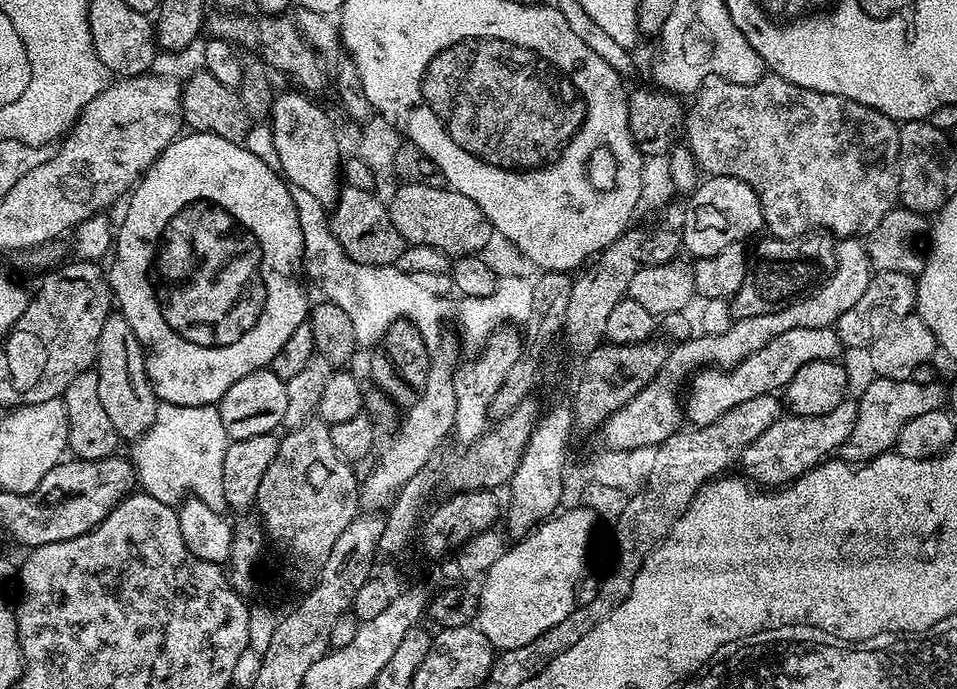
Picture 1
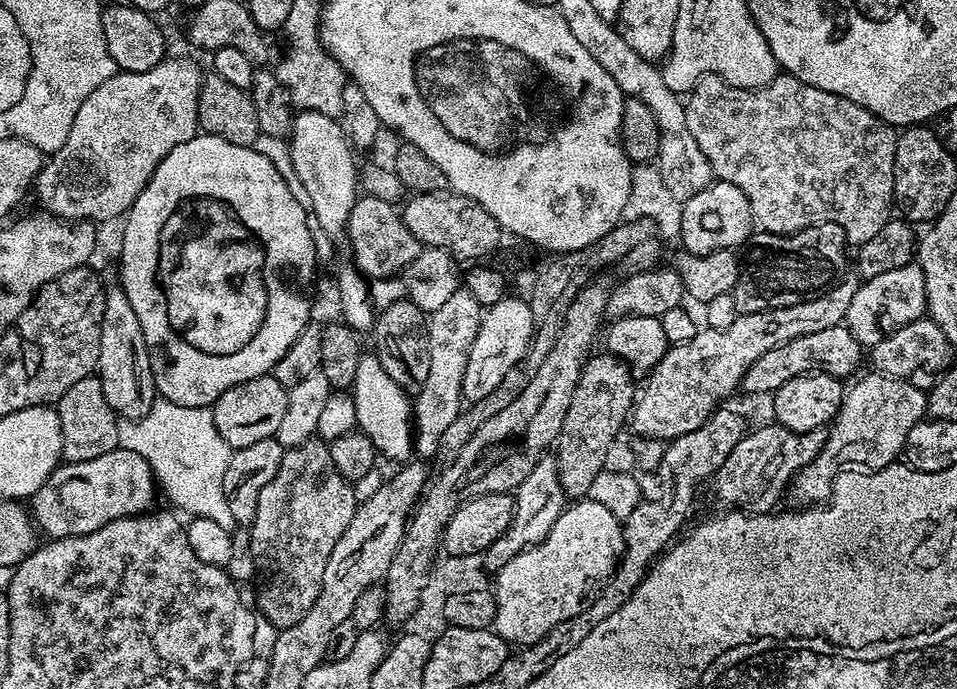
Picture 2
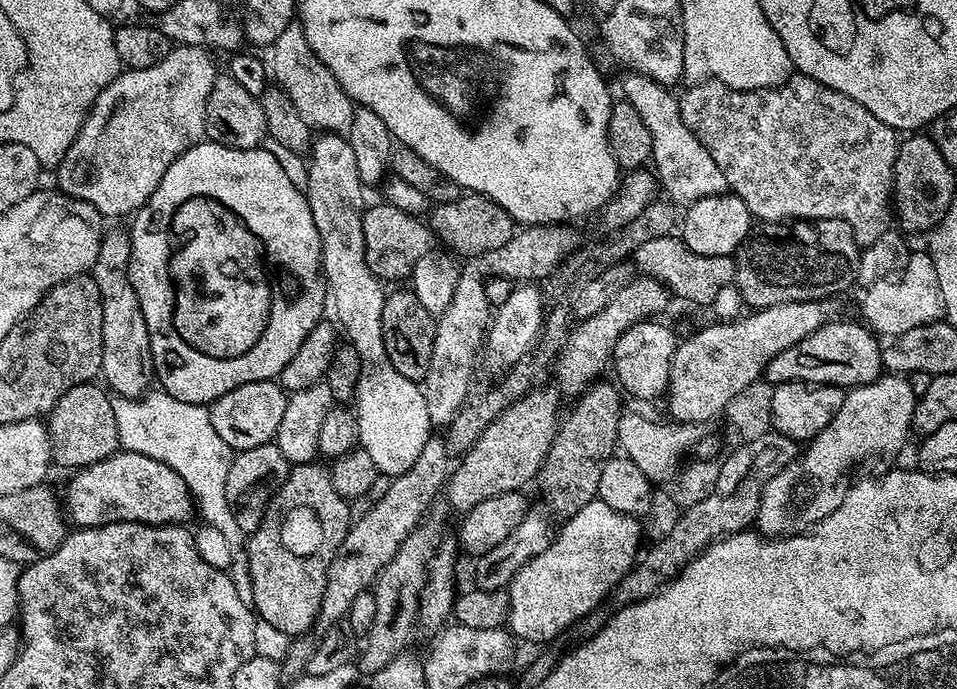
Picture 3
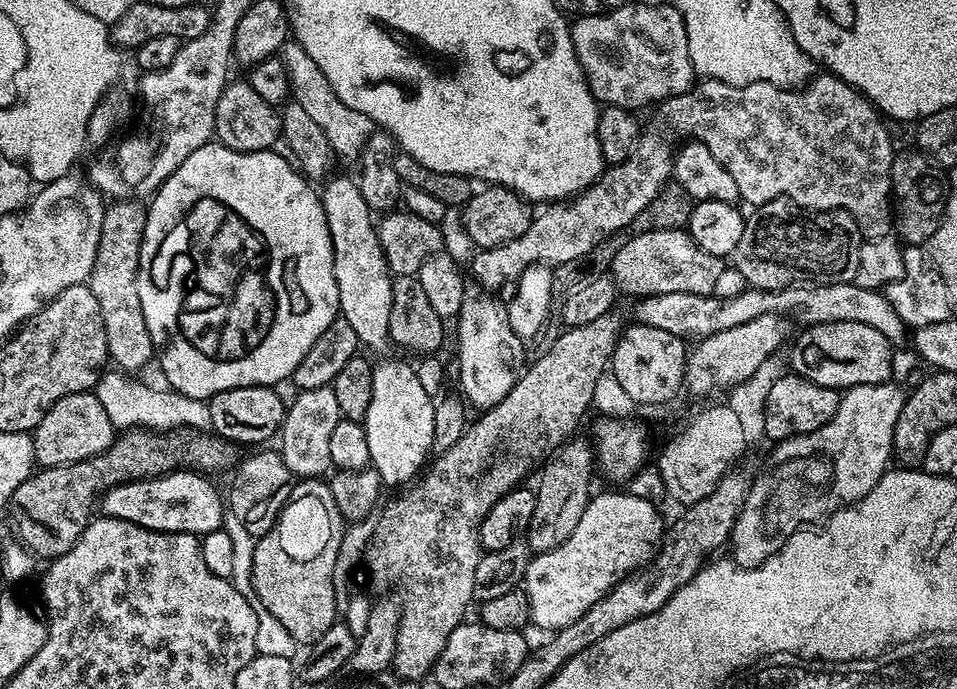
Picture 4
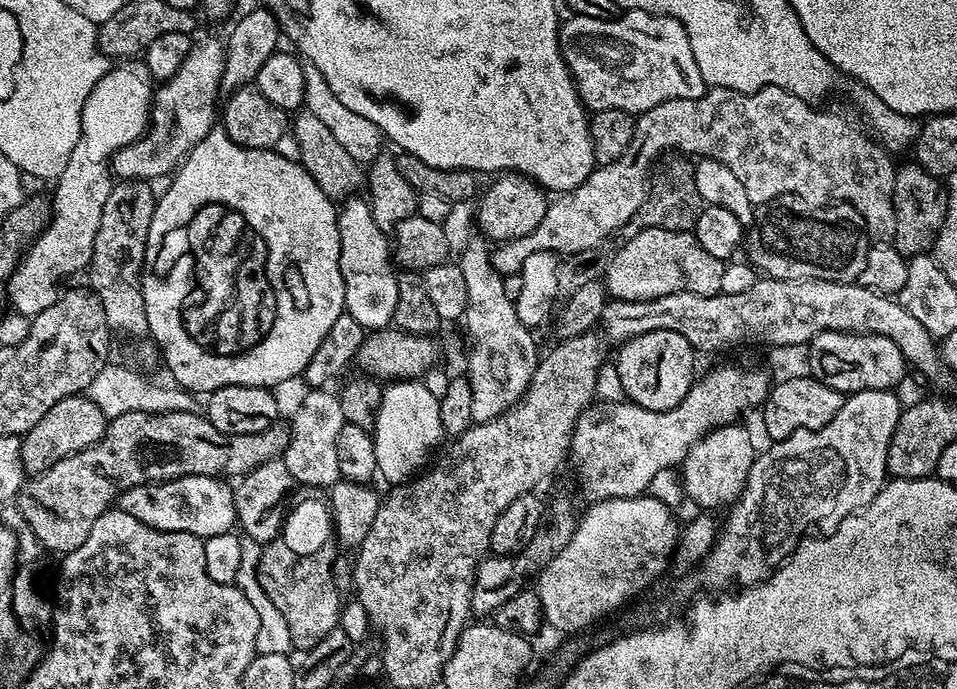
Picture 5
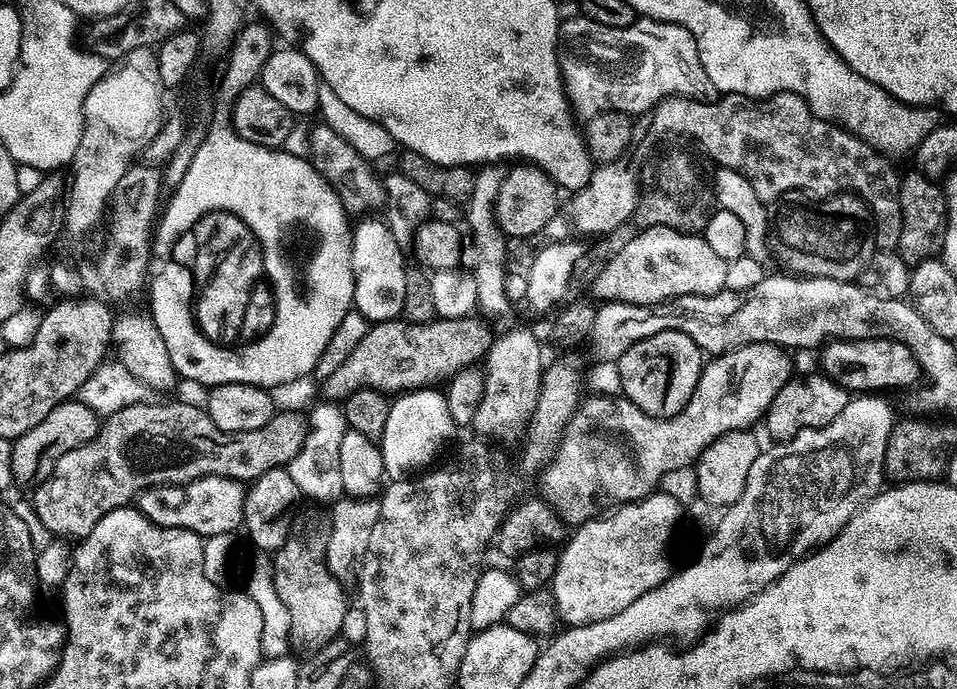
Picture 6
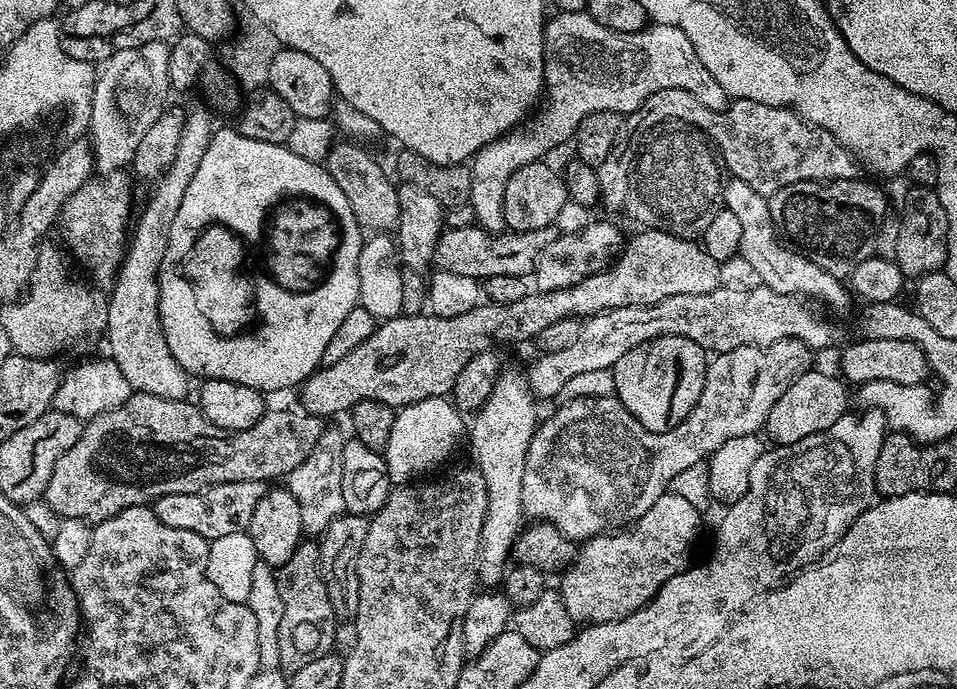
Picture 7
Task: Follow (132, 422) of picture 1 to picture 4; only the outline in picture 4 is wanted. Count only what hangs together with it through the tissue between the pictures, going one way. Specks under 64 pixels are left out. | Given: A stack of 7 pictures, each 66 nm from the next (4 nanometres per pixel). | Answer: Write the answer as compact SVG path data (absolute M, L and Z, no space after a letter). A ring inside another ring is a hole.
M139 199L112 200L105 207L102 218L102 238L98 238L98 258L94 258L94 270L87 286L98 298L102 310L102 322L106 326L108 360L125 374L136 374L139 368L153 363L154 349L150 330L146 330L146 318L142 318L142 302L138 302L136 275L140 265L140 246L148 209Z

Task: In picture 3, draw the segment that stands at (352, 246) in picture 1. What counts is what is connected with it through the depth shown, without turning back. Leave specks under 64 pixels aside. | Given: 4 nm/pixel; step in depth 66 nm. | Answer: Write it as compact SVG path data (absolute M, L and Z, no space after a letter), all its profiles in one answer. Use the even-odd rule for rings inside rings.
M385 202L365 207L362 218L362 238L366 242L366 262L370 270L382 282L411 277L414 262L422 254L433 251L434 233L419 215L403 213Z

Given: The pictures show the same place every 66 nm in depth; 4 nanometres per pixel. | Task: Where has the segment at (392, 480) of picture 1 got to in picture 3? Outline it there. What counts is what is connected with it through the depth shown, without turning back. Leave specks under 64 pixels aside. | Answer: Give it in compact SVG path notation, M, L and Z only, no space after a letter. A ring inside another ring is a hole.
M543 224L521 227L505 245L471 256L461 265L457 289L450 305L437 315L431 360L422 379L423 398L433 427L447 427L470 394L472 366L492 317L492 305L485 298L486 280L494 277L505 277L513 282L543 280L579 245L578 236L571 228Z

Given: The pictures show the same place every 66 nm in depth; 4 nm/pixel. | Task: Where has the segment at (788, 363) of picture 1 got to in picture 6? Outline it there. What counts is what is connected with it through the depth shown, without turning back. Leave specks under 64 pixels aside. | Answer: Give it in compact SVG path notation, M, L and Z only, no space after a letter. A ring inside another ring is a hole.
M833 340L825 343L822 372L852 394L884 394L887 388L911 389L917 383L915 380L919 381L922 376L912 351L902 342L893 340Z

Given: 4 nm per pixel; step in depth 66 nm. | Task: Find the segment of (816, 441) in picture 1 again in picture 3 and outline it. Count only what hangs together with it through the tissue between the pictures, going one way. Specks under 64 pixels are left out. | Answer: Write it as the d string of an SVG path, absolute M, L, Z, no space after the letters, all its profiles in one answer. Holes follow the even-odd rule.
M775 430L738 444L725 460L719 461L720 468L714 490L702 501L683 509L681 516L673 522L672 529L648 553L645 551L639 557L632 569L616 585L614 597L616 596L617 605L627 606L635 604L637 600L645 600L661 584L673 579L709 542L715 542L729 532L745 531L755 519L764 483L774 478L774 474L781 472L798 454L797 441Z

